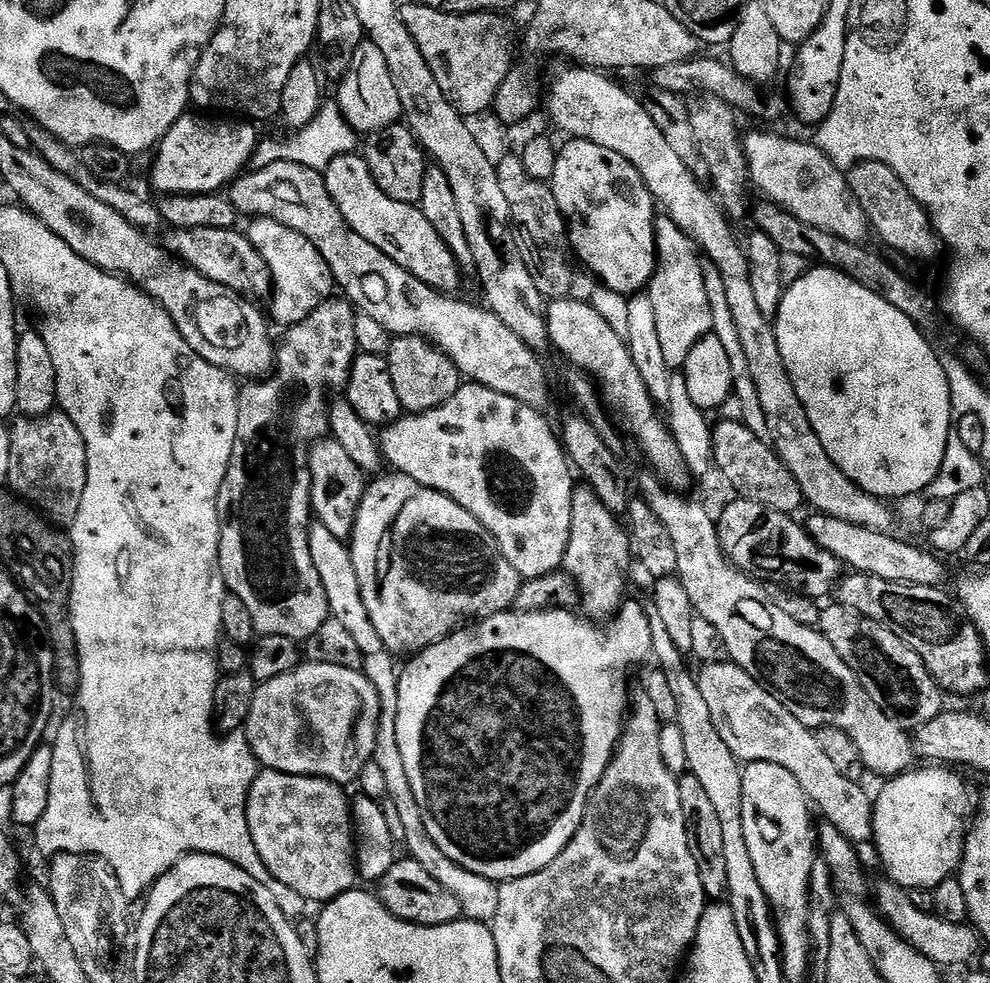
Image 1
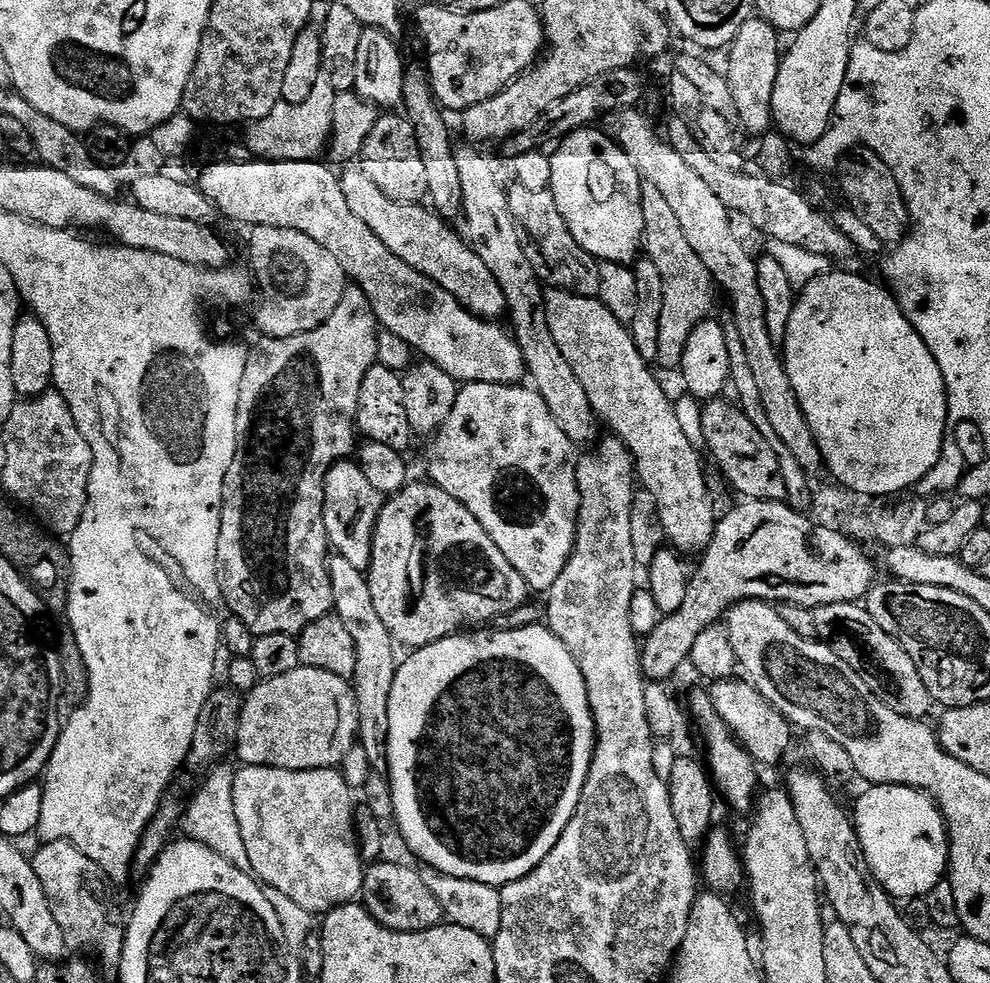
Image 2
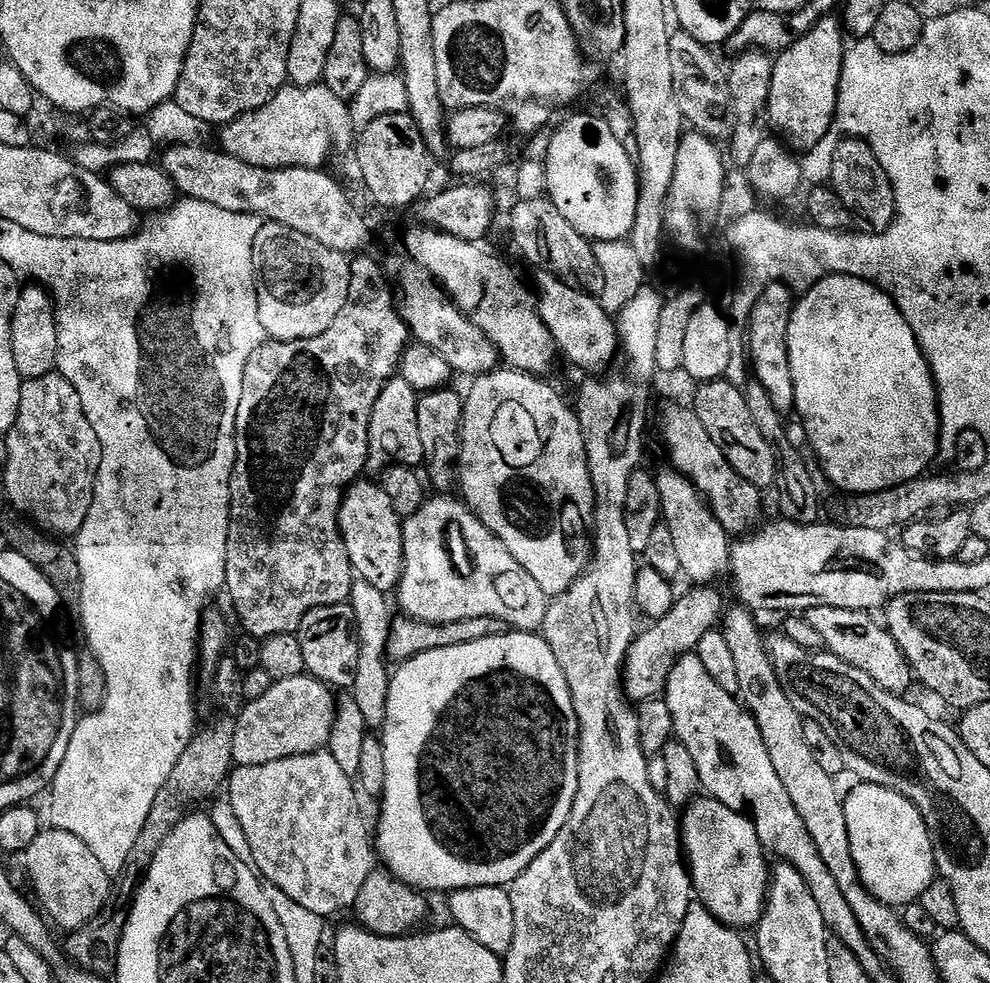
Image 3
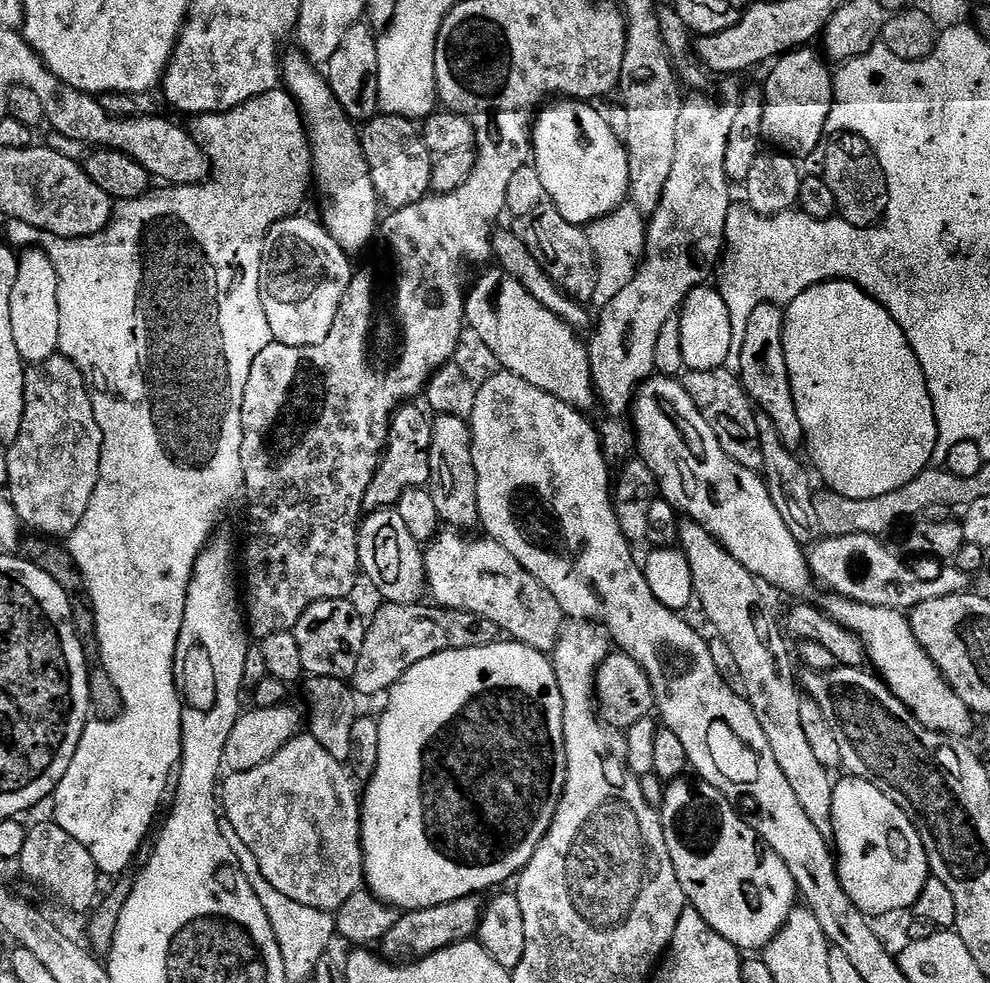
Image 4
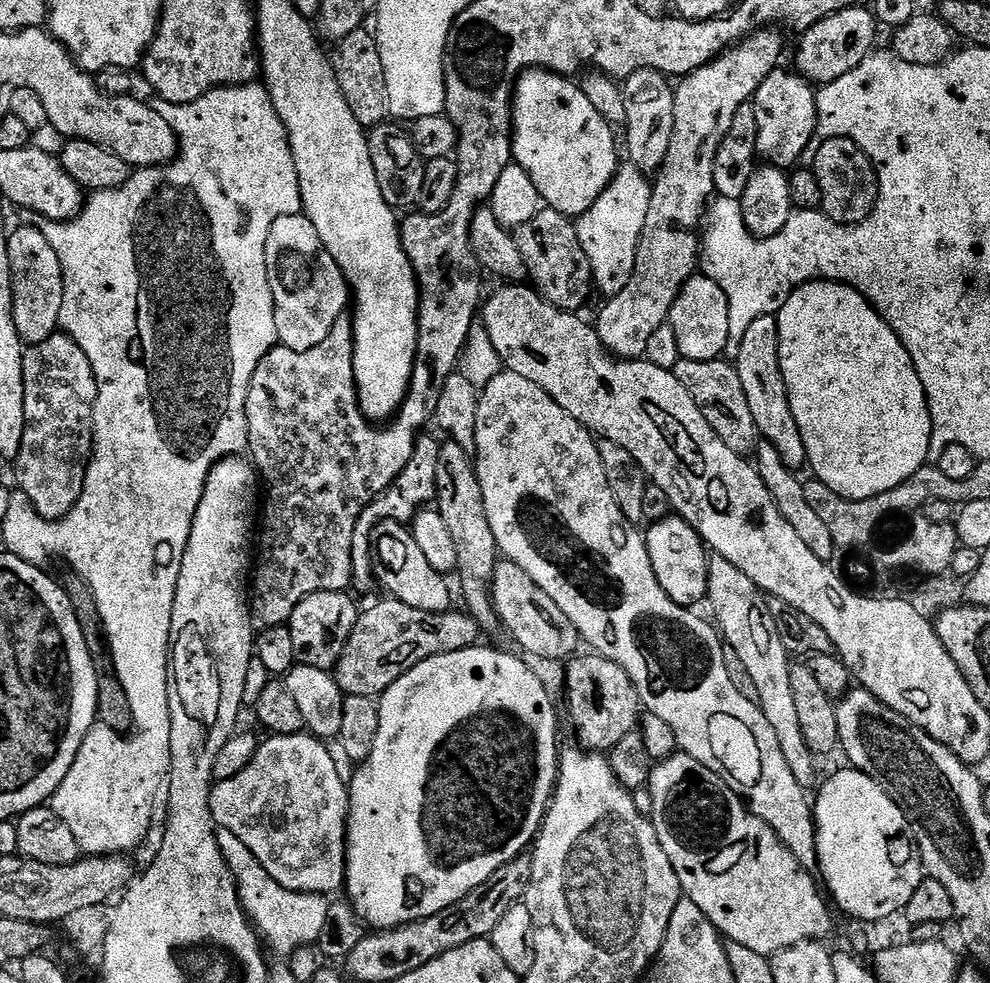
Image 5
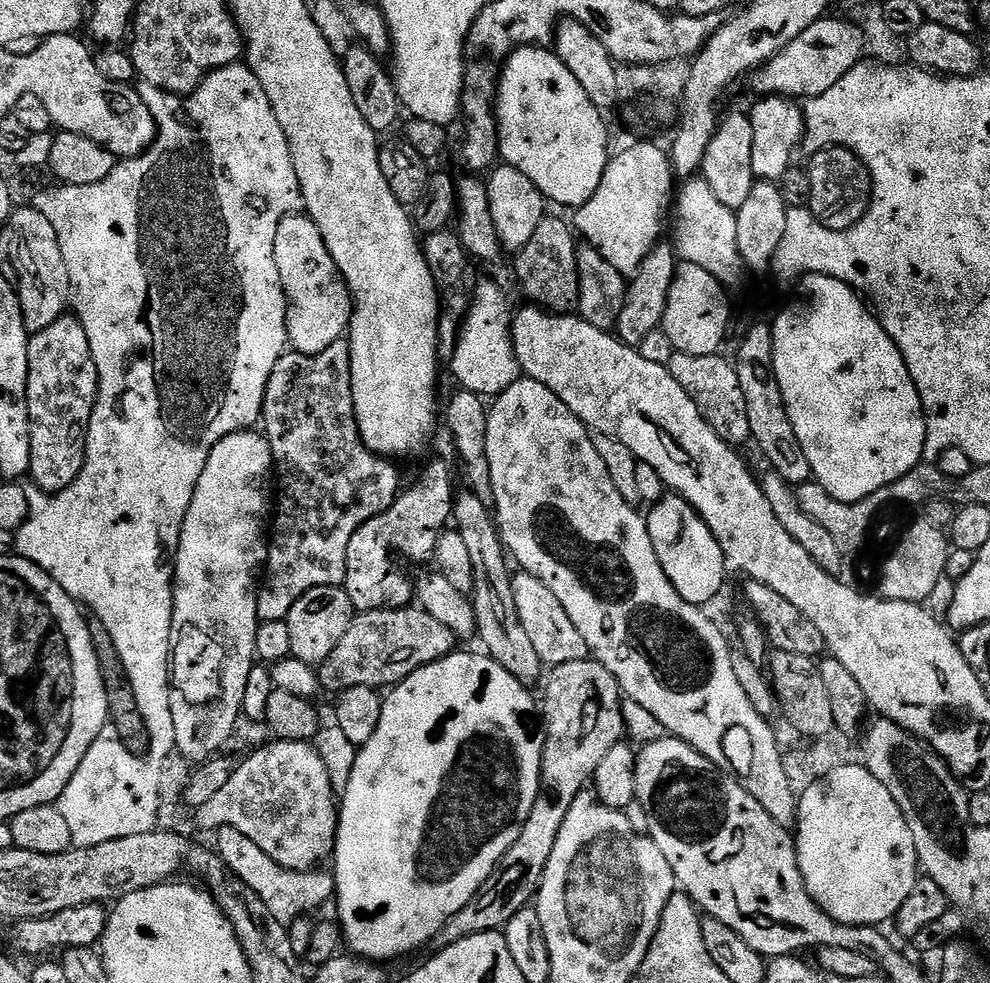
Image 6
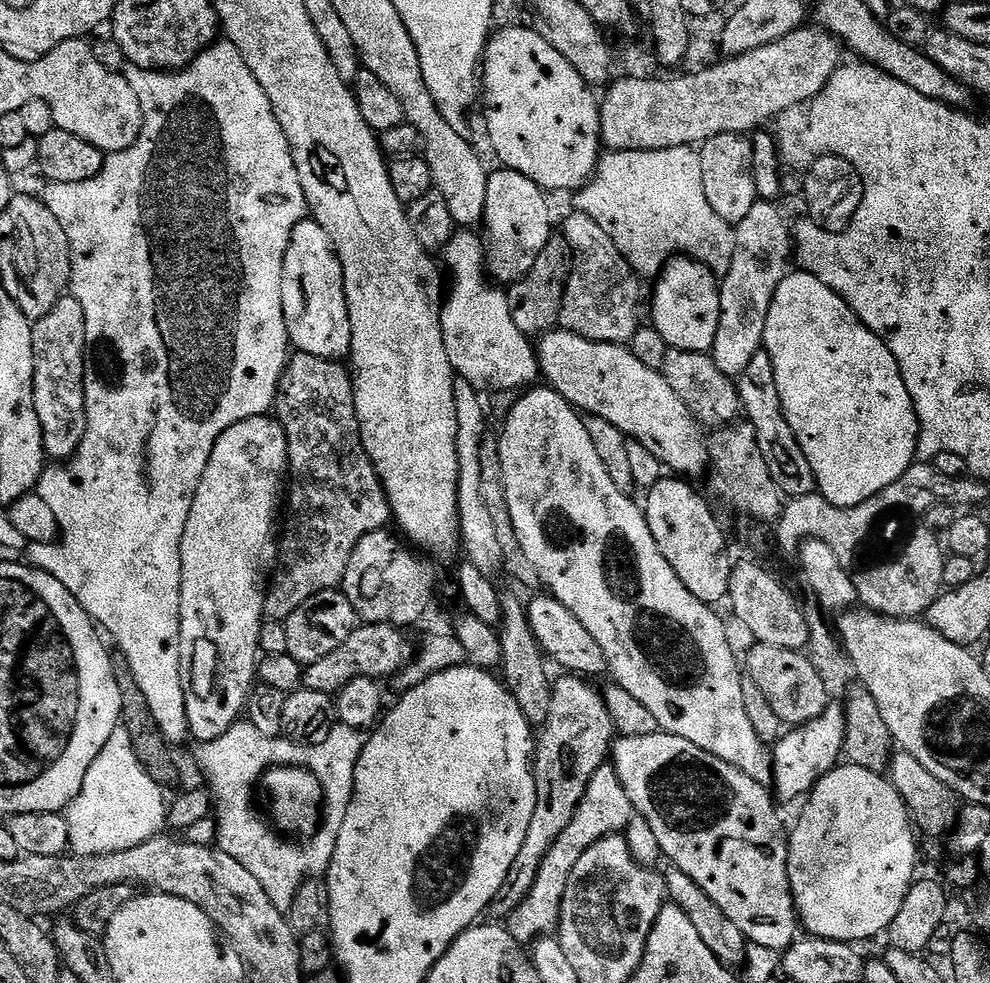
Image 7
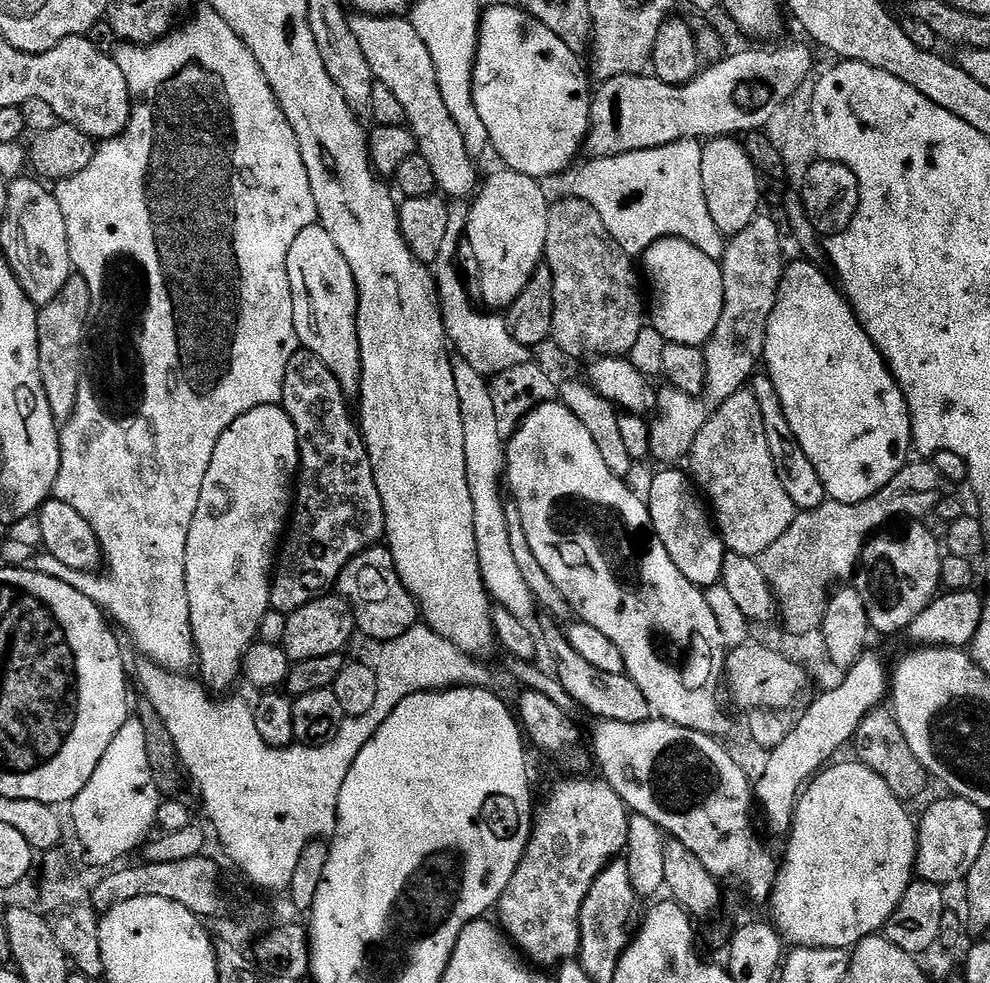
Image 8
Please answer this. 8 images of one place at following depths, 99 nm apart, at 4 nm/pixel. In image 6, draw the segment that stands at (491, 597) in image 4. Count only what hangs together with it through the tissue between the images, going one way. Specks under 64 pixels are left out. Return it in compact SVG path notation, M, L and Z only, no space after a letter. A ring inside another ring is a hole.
M520 570L513 575L512 589L518 618L522 618L522 627L526 629L526 635L530 637L534 650L538 650L538 658L544 665L555 666L589 659L590 653L586 646L586 638L578 634L574 622L570 622L570 614L562 610L562 602L554 598L546 582L534 578L534 574Z

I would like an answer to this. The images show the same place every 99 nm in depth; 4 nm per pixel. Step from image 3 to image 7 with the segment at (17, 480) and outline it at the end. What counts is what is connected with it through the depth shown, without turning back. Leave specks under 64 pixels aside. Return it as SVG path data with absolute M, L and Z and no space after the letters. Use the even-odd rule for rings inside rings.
M66 294L42 319L32 325L34 346L34 410L42 422L44 455L52 462L67 462L76 455L88 425L88 407L84 390L86 369L84 349L86 318L82 302Z

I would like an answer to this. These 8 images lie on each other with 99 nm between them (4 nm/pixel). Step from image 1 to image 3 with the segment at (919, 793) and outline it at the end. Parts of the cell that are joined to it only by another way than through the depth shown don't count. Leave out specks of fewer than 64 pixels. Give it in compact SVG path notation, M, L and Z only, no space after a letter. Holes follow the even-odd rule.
M863 782L855 785L852 793L843 797L846 810L846 830L850 830L850 854L854 854L854 866L858 866L860 881L866 886L874 898L897 910L919 901L922 894L937 879L936 871L936 845L932 843L932 836L924 825L924 819L919 810L902 794L877 784Z

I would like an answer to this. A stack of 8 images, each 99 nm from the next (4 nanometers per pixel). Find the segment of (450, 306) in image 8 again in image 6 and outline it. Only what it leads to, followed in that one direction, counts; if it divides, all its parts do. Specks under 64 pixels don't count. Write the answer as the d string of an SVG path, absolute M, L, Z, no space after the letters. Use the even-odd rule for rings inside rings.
M484 282L475 287L472 303L461 323L459 340L450 361L461 389L481 398L495 398L521 377L520 364L513 348L513 315L510 304L498 285Z

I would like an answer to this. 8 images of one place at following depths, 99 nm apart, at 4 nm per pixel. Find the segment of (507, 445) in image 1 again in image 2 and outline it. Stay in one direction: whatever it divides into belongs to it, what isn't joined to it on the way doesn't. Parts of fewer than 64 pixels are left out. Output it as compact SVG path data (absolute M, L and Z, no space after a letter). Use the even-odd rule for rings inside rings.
M464 384L457 391L454 410L450 412L450 418L431 437L432 449L428 452L428 476L427 479L436 487L446 490L446 494L453 496L458 502L462 502L476 518L482 522L486 534L494 538L498 550L510 558L510 566L526 578L529 589L547 593L558 582L558 574L566 566L576 548L576 527L580 522L580 490L576 477L576 462L578 459L577 445L573 444L570 437L564 433L562 426L555 421L554 414L550 412L550 406L539 396L535 388L531 386L513 386L511 384Z

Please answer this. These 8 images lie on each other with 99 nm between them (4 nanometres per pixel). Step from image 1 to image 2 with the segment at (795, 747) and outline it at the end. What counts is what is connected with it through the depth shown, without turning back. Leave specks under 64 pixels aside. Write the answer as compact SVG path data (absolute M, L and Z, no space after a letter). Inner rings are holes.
M733 678L713 683L710 688L712 705L726 722L732 735L747 748L761 765L776 764L792 748L793 725L747 679Z

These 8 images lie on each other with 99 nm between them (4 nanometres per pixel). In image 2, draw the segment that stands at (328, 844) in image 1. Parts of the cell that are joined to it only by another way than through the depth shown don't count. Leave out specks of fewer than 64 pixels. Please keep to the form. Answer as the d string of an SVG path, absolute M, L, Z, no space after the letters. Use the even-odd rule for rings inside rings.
M244 766L239 770L232 777L234 814L238 814L242 842L246 842L247 867L269 889L286 894L290 902L298 902L307 912L327 914L343 904L353 903L364 885L366 861L360 855L360 841L356 839L358 804L352 801L354 790L346 782L343 771L339 767L278 770L266 766Z

